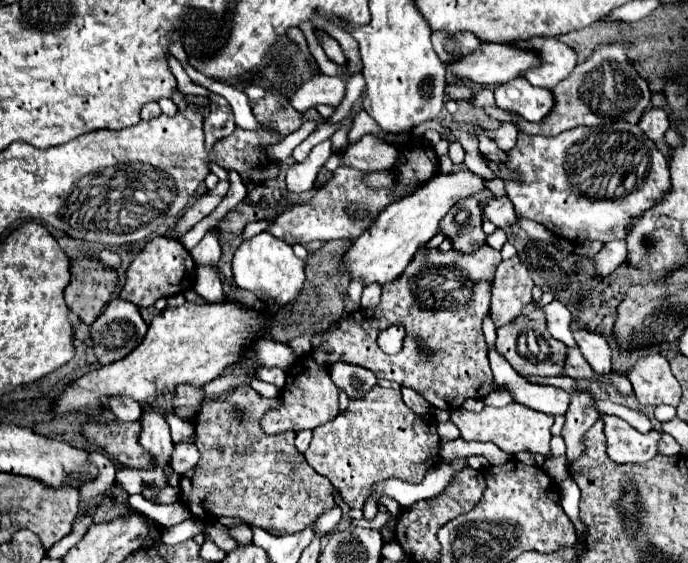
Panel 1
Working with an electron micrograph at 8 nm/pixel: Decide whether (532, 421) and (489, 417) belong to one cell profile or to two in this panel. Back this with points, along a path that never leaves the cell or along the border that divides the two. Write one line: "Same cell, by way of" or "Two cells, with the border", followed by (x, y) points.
Same cell, by way of (511, 420)

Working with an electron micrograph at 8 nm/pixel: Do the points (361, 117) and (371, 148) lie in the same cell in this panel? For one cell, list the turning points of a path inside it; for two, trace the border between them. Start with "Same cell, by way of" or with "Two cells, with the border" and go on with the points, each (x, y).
Two cells, with the border (349, 145), (357, 144), (363, 136), (371, 133)

